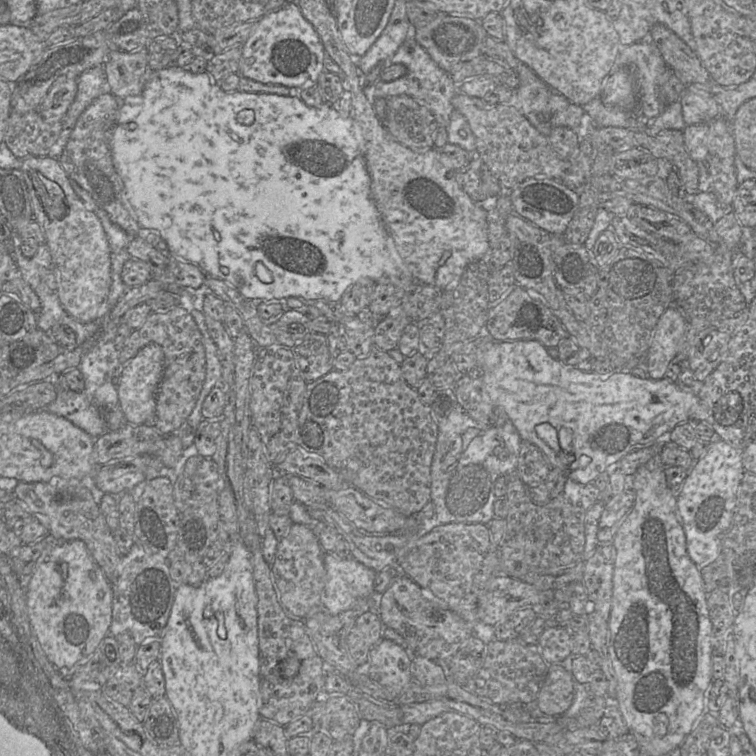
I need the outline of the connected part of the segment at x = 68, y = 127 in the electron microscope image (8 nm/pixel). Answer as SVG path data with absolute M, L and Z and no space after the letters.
M102 65L85 70L77 77L77 94L62 121L62 131L50 151L58 159L62 154L75 123L84 110L100 95L111 92Z

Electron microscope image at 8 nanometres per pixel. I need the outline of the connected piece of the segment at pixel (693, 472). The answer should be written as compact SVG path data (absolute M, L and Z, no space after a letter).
M720 438L708 439L712 441L708 451L687 469L688 474L677 493L677 510L685 533L687 552L699 569L723 555L722 535L731 525L738 488L745 473L742 449Z

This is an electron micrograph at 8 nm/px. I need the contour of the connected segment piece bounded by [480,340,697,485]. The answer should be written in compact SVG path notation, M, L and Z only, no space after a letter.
M495 340L483 341L483 353L480 377L484 387L491 399L494 407L505 410L509 419L519 432L521 439L537 446L551 467L559 468L567 473L568 478L586 485L593 483L594 480L603 472L609 474L618 466L620 460L631 450L647 447L656 443L656 441L666 433L670 433L677 425L690 420L690 409L697 402L697 388L681 386L677 381L669 378L652 379L639 378L629 371L615 370L606 375L601 375L595 371L581 371L576 366L569 366L560 360L549 356L547 348L535 340L516 340L497 342Z

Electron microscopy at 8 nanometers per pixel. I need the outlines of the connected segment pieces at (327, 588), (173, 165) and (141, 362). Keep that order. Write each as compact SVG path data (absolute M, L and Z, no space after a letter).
M324 552L326 580L322 592L322 609L332 615L356 609L371 610L376 572L353 557L341 559Z
M169 66L165 69L150 71L142 93L137 97L128 97L124 100L124 102L122 102L122 105L119 107L118 117L111 139L111 153L114 165L123 181L129 207L131 208L131 211L133 212L133 215L140 227L142 229L158 230L161 237L167 244L168 253L170 255L198 266L205 275L223 280L230 286L234 287L244 298L248 300L269 302L272 300L286 300L289 297L297 297L305 300L328 300L339 303L346 289L362 279L371 279L377 284L391 284L402 288L406 293L412 292L412 289L418 286L413 277L402 275L393 263L387 249L387 231L371 196L371 179L366 160L363 155L363 146L361 144L359 128L353 118L341 116L335 109L332 108L331 104L325 104L324 102L322 107L314 108L305 105L298 96L282 96L277 94L243 92L239 90L234 92L225 92L206 72L193 74L180 67Z
M155 343L144 346L130 359L120 372L117 381L118 399L127 423L132 425L153 424L156 412L156 394L162 379L164 353Z

